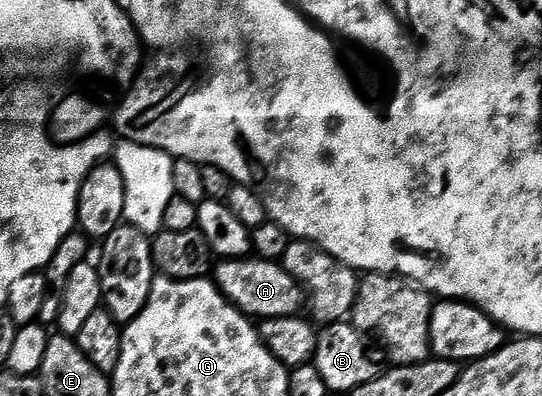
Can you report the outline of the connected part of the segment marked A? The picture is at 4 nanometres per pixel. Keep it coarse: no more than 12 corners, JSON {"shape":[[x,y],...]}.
{"shape":[[218,261],[222,294],[253,320],[296,318],[305,291],[280,262]]}

